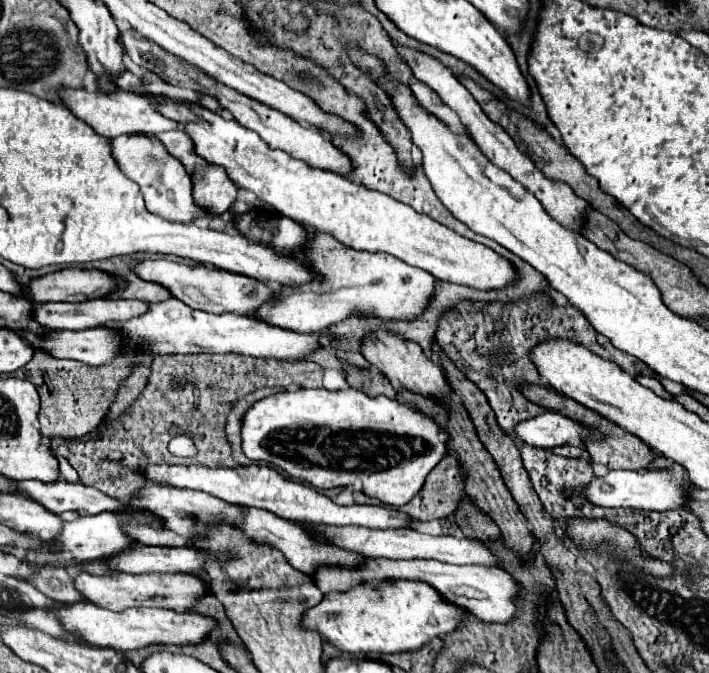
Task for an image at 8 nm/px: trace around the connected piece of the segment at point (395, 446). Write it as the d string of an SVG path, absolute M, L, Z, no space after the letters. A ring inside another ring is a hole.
M345 388L329 392L317 390L283 390L255 402L245 414L241 424L241 446L245 456L255 462L273 464L285 470L291 478L311 484L321 490L343 488L361 482L361 490L369 498L377 498L389 506L407 504L423 486L427 474L445 458L449 434L427 414L411 404L399 404L385 396L365 396L363 390Z

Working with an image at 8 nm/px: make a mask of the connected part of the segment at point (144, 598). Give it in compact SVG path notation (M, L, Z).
M85 570L77 572L73 578L75 590L81 592L89 602L107 608L107 610L127 610L127 608L169 608L183 612L183 608L193 606L207 596L205 586L199 578L191 574L103 574L93 576Z

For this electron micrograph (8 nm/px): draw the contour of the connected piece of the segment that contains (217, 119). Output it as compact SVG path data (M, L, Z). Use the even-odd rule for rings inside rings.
M123 70L117 78L113 78L113 82L119 90L157 98L157 108L161 114L165 114L165 118L183 122L181 130L193 140L193 146L203 160L223 166L227 176L239 188L251 190L259 200L275 206L281 214L297 222L307 222L319 230L331 232L339 242L355 250L387 252L395 258L401 258L409 266L429 270L429 274L433 274L437 280L465 284L479 290L503 288L515 280L517 272L509 260L483 244L453 234L453 230L433 222L429 216L415 212L411 206L397 202L387 194L373 192L327 170L313 170L309 164L271 148L253 130L243 128L235 120L225 120L221 114L203 106L185 106L183 102L173 100L161 102L161 96L151 94L145 88L143 78L129 70Z

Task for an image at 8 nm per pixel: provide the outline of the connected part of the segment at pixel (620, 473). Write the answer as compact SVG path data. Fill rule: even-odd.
M671 464L667 470L657 472L631 472L631 470L609 470L605 476L595 476L589 484L583 486L581 492L575 488L565 488L563 494L575 496L581 494L587 502L601 506L601 508L639 508L639 510L671 510L671 508L685 508L689 502L689 492L683 486L687 482L687 472L679 464Z

